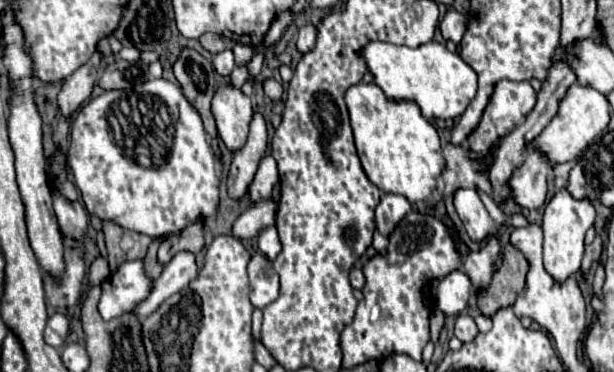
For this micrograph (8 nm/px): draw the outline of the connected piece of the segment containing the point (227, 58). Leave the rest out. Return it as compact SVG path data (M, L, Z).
M220 52L214 56L214 68L218 72L218 76L230 76L230 72L234 70L234 54L232 52Z

